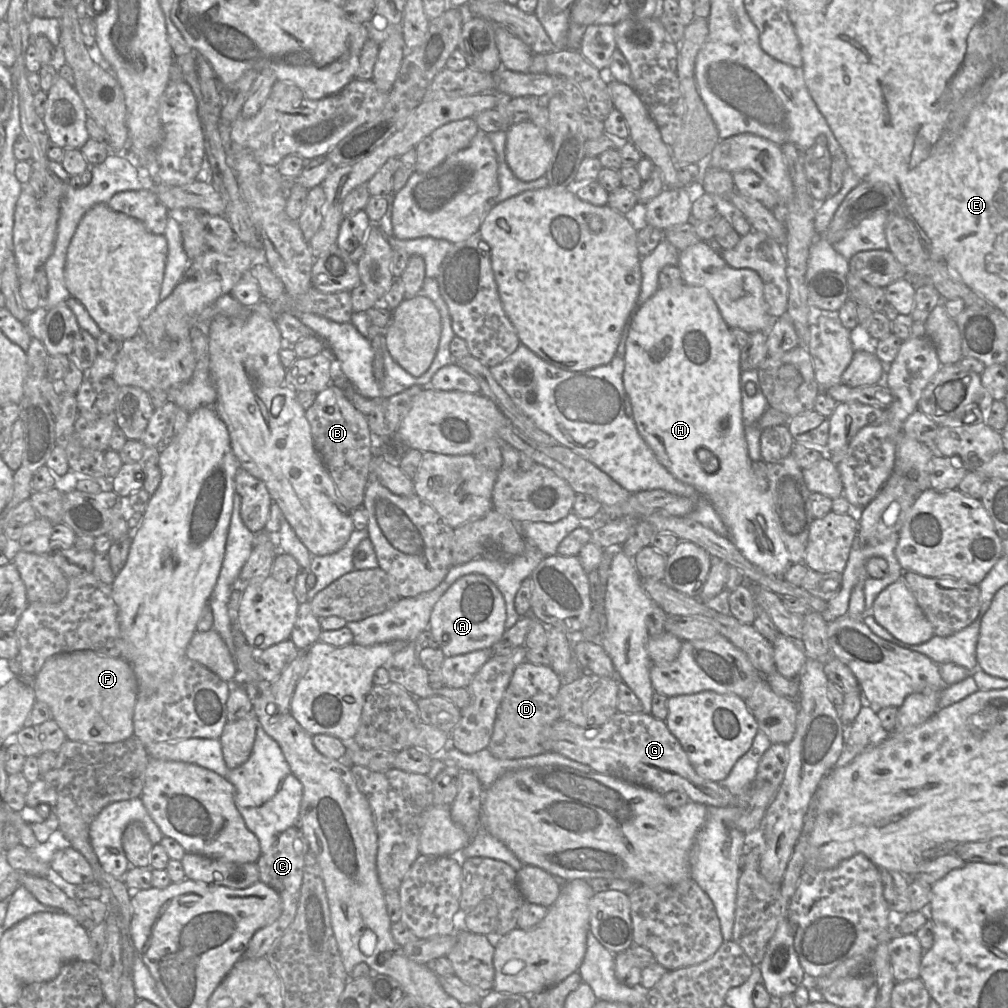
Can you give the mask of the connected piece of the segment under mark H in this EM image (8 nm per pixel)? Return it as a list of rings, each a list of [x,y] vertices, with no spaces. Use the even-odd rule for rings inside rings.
[[[685,283],[659,288],[631,317],[624,358],[624,386],[637,429],[660,463],[677,480],[694,487],[711,503],[728,528],[729,537],[746,559],[765,573],[783,578],[792,563],[779,534],[768,480],[755,474],[745,438],[740,389],[741,350],[706,288]],[[723,420],[727,421],[724,430],[720,427]]]

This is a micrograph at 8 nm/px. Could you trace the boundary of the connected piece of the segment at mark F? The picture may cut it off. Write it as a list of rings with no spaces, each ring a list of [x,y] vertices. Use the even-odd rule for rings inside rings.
[[[90,650],[64,652],[48,658],[32,679],[36,700],[45,702],[67,739],[114,743],[134,736],[133,714],[138,696],[135,673],[123,658]]]

